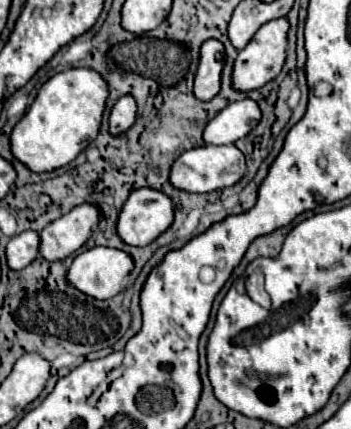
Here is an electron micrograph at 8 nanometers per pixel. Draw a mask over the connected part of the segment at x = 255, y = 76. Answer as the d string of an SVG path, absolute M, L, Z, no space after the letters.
M286 17L274 19L258 29L258 33L252 37L252 41L238 53L238 59L236 59L234 71L232 71L232 87L236 87L238 91L260 89L262 85L270 83L272 79L276 79L280 75L284 61L286 61L288 29L290 29L290 23Z

